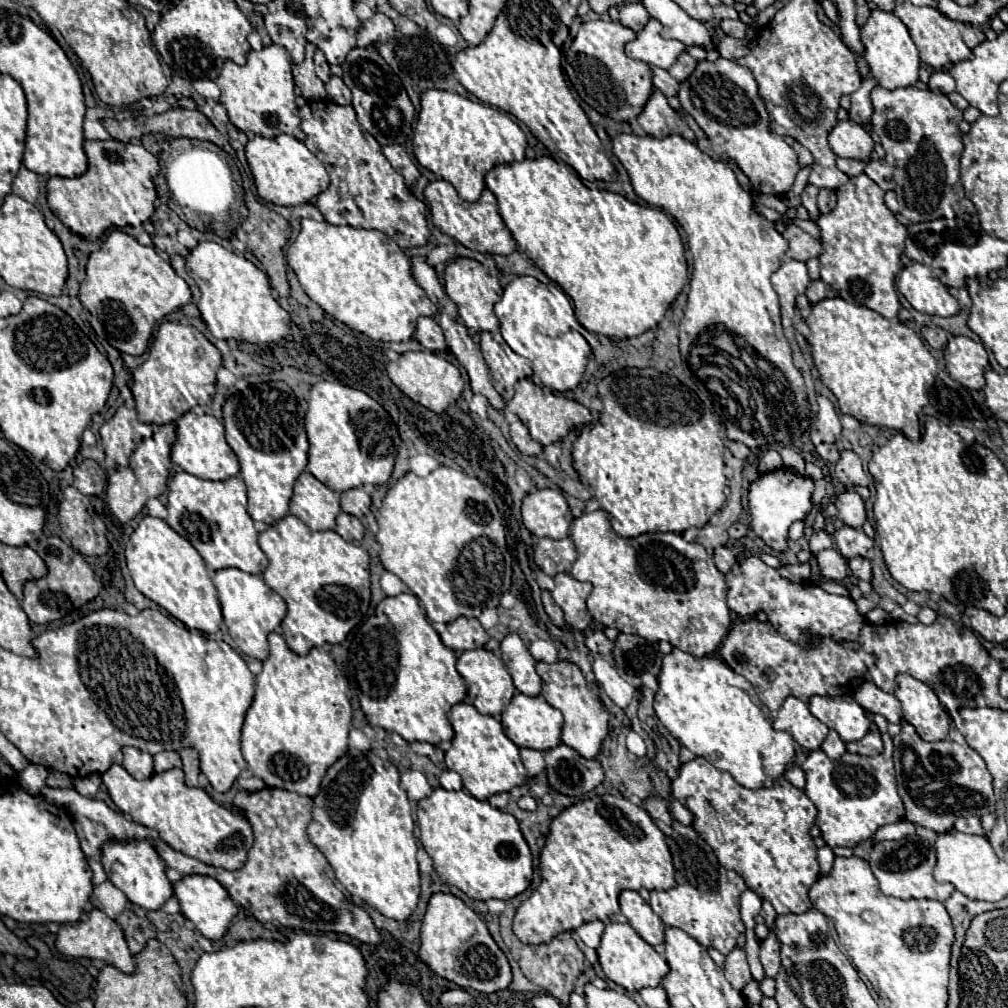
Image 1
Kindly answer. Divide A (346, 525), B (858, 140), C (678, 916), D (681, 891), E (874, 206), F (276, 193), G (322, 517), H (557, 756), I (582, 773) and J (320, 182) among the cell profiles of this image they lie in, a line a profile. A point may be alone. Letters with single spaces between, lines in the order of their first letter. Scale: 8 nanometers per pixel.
A
B
C D
E
F J
G
H I

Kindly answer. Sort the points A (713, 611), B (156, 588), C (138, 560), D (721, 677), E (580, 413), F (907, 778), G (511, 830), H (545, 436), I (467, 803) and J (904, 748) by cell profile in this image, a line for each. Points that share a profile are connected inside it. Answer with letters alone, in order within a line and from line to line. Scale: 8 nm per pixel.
A
B C
D
E H
F J
G I

